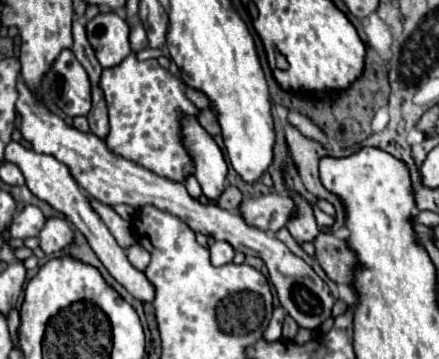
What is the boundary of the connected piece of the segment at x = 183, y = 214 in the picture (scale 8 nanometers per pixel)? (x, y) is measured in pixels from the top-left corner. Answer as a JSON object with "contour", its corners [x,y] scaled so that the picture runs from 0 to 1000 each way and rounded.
{"contour":[[[46,220],[36,231],[41,248],[41,281],[36,281],[36,315],[46,320],[46,370],[50,382],[82,415],[82,426],[118,432],[137,454],[155,465],[173,510],[196,532],[196,543],[241,565],[241,571],[273,571],[292,565],[301,577],[328,577],[351,571],[387,599],[405,599],[437,643],[519,671],[538,699],[551,699],[556,710],[592,716],[615,760],[615,783],[629,799],[629,816],[638,827],[642,855],[656,866],[656,877],[697,916],[724,916],[752,877],[761,855],[761,827],[747,805],[747,794],[720,766],[720,755],[683,716],[674,716],[647,677],[638,677],[629,660],[606,655],[597,638],[565,632],[547,593],[528,593],[515,582],[501,582],[487,565],[456,565],[451,554],[433,549],[424,521],[405,504],[364,493],[346,482],[333,465],[319,465],[260,421],[241,409],[241,398],[219,382],[214,370],[187,370],[173,354],[150,348],[132,320],[109,309],[96,287],[87,287],[73,265],[73,253],[59,242],[59,231]]]}

